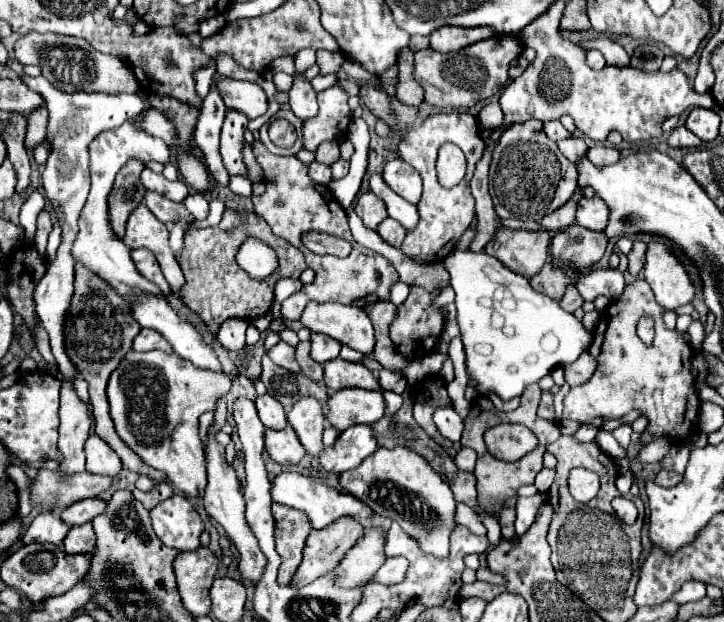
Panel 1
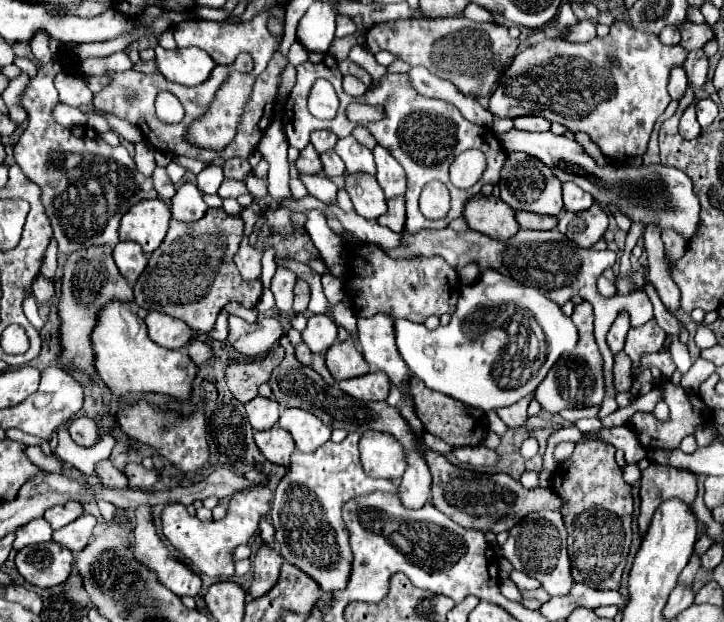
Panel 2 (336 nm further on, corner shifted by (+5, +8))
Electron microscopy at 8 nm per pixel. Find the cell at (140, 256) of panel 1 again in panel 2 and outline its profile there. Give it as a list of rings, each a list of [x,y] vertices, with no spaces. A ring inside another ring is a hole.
[[[125,240],[125,242],[119,242],[113,248],[113,258],[115,258],[115,264],[119,266],[121,274],[131,284],[135,284],[137,278],[141,276],[141,272],[145,270],[145,266],[147,266],[149,254],[143,252],[143,248],[137,242],[127,242]]]

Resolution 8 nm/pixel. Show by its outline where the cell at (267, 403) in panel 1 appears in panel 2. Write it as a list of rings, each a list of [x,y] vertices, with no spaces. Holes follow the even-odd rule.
[[[257,396],[245,404],[245,410],[247,410],[249,422],[255,430],[273,428],[279,420],[279,402],[275,402],[273,398]]]

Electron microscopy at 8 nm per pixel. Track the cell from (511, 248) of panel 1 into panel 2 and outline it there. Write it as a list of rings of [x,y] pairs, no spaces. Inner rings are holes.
[[[475,196],[465,206],[465,220],[471,230],[481,232],[495,240],[509,240],[519,232],[519,224],[515,220],[515,210],[507,206],[501,198],[495,196]]]

